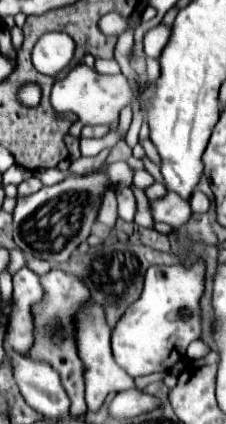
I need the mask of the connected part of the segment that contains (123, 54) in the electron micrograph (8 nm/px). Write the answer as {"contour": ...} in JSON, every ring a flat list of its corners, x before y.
{"contour":[[126,32,124,36,120,36,120,40,116,42,116,48,114,48,114,60,120,64,122,74,124,74,130,82,136,82,136,84,138,84,138,76,136,76,136,72,132,70,130,60,128,60,130,50,132,50,132,44,134,44,132,34,134,34,134,32]]}

